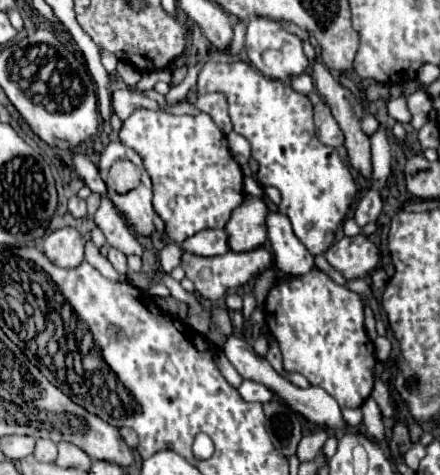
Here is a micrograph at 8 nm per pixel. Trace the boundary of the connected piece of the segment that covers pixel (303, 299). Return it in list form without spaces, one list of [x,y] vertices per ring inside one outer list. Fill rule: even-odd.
[[[314,267],[306,275],[286,275],[270,289],[264,303],[264,319],[268,331],[278,341],[284,369],[288,373],[294,371],[304,375],[310,385],[322,387],[328,395],[332,395],[340,407],[360,407],[370,397],[374,385],[372,365],[376,363],[376,357],[374,345],[364,329],[364,307],[358,293],[350,291],[348,287],[336,285],[330,277]]]

